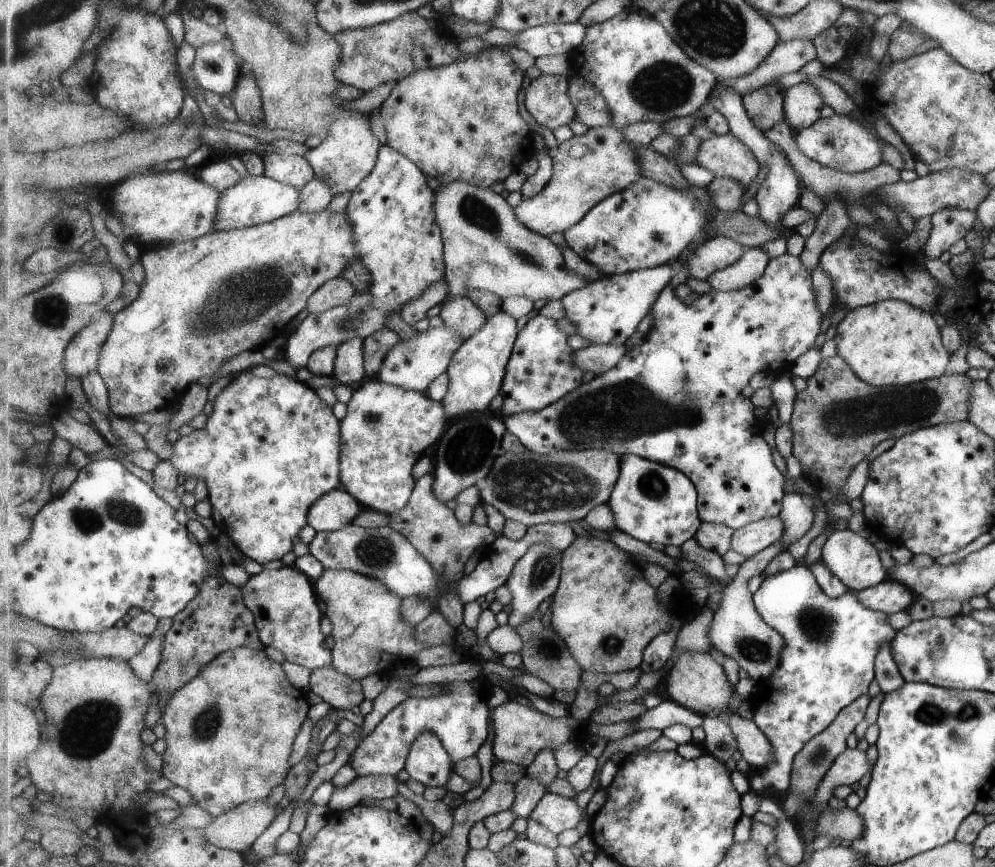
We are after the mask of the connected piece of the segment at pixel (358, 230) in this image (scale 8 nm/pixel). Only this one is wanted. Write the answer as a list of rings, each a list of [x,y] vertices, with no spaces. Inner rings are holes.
[[[388,144],[382,146],[379,152],[379,160],[375,170],[363,180],[362,184],[353,191],[351,202],[347,206],[347,220],[353,224],[353,234],[357,242],[357,250],[361,254],[360,262],[371,270],[373,284],[369,292],[357,292],[351,302],[337,306],[325,314],[308,314],[307,317],[291,333],[283,348],[283,358],[293,366],[295,373],[308,368],[309,360],[314,355],[315,350],[324,348],[327,344],[331,346],[341,346],[343,342],[351,338],[369,338],[371,334],[383,330],[388,326],[391,312],[401,313],[401,306],[417,296],[421,296],[427,288],[433,284],[446,279],[446,257],[444,256],[444,239],[442,228],[438,224],[435,216],[435,184],[422,172],[413,160],[406,158]]]

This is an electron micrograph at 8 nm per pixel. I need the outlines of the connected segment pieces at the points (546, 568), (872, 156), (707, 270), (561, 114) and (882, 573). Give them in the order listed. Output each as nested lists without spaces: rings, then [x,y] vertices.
[[[537,542],[529,548],[529,552],[521,558],[510,575],[506,586],[512,594],[511,614],[509,625],[517,629],[523,622],[527,622],[535,610],[539,608],[539,604],[543,600],[547,600],[549,596],[557,593],[562,579],[563,572],[563,550],[557,548],[551,542]]]
[[[833,114],[827,118],[819,118],[814,124],[809,124],[801,132],[797,132],[796,140],[808,158],[838,172],[864,172],[882,163],[883,142],[877,138],[873,130],[864,128],[861,122],[852,120],[847,115]]]
[[[727,236],[712,237],[685,260],[685,266],[689,269],[687,278],[707,281],[713,272],[732,266],[745,252],[745,246]]]
[[[544,73],[531,80],[525,94],[524,102],[525,107],[539,125],[553,131],[563,125],[569,126],[570,122],[577,118],[577,108],[573,104],[573,98],[569,96],[569,84],[571,84],[571,78]]]
[[[837,530],[827,536],[821,548],[821,562],[827,566],[827,570],[841,581],[847,589],[861,591],[865,588],[874,587],[887,579],[887,571],[881,565],[878,551],[873,548],[872,544],[851,532],[851,530]]]

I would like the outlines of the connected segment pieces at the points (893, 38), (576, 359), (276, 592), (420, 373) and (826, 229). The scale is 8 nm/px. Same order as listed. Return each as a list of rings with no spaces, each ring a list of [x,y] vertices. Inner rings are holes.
[[[902,25],[890,35],[886,52],[891,62],[895,62],[938,47],[939,44],[921,30]]]
[[[591,343],[590,346],[573,352],[573,364],[597,376],[620,365],[626,354],[625,346]]]
[[[296,566],[263,569],[243,584],[242,592],[247,608],[254,613],[261,641],[266,648],[283,652],[289,663],[302,665],[311,671],[332,666],[333,650],[327,650],[325,644],[326,635],[321,628],[323,612],[319,608],[318,594],[311,578]]]
[[[445,324],[440,328],[419,331],[417,336],[399,340],[399,343],[391,348],[386,360],[383,360],[383,366],[381,366],[377,377],[382,382],[426,394],[431,384],[434,384],[440,375],[448,372],[453,356],[457,354],[463,344],[465,344],[465,338],[459,336],[453,328],[449,328]]]
[[[827,200],[824,206],[823,212],[817,215],[815,230],[805,240],[806,246],[799,256],[809,273],[817,266],[819,256],[838,240],[843,235],[843,230],[851,224],[851,220],[847,218],[847,208],[841,200]]]

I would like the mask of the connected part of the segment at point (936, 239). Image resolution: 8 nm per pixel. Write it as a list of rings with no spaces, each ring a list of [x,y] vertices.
[[[943,208],[931,216],[931,230],[925,245],[925,256],[939,258],[949,246],[964,239],[967,230],[972,228],[976,220],[974,210],[961,208]]]

